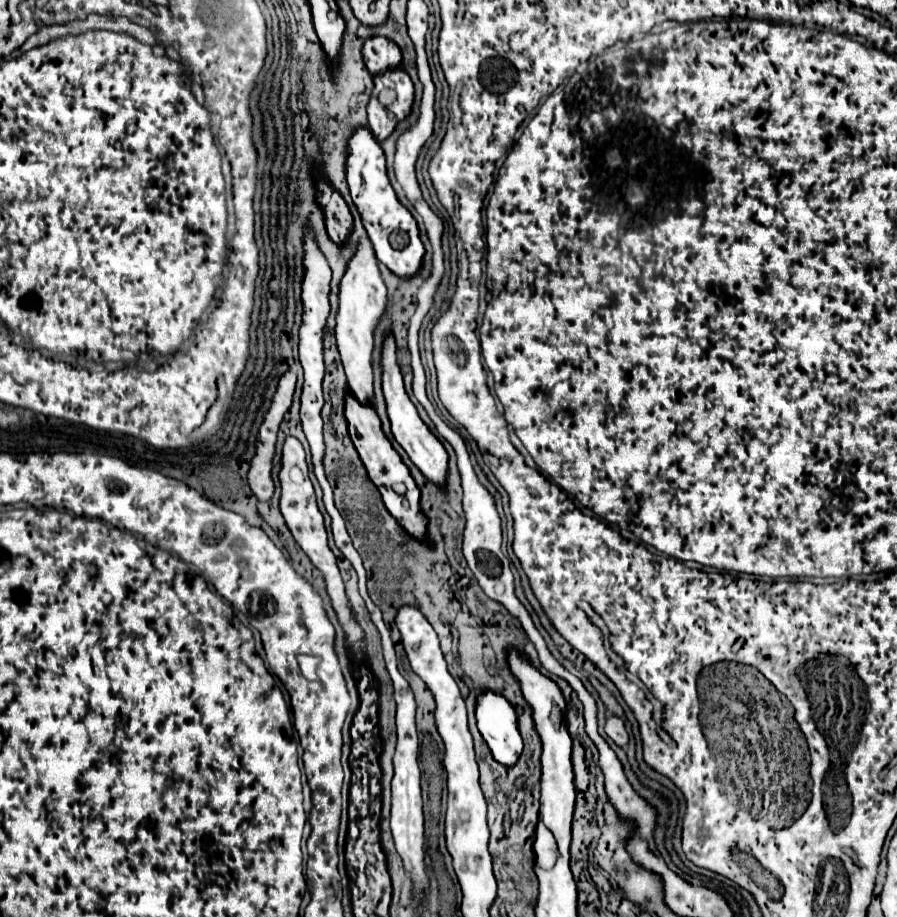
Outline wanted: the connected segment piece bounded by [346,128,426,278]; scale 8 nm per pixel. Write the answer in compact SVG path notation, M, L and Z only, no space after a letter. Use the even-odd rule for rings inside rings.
M358 128L350 142L350 156L346 160L346 178L348 178L348 186L352 192L352 200L362 216L362 224L368 232L368 238L374 244L374 252L376 258L386 264L386 268L400 276L400 278L412 278L418 274L418 270L422 268L422 260L424 260L424 244L420 240L420 230L418 224L414 220L414 216L408 212L408 208L398 200L394 188L388 182L386 176L386 160L384 160L384 152L380 148L380 144L376 142L376 138L370 134L368 128ZM396 236L404 238L404 244L396 246L394 240L398 240Z

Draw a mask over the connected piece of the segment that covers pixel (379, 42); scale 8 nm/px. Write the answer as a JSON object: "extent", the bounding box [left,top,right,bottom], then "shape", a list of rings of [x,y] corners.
{"extent":[364,36,402,76],"shape":[[[376,36],[364,42],[364,64],[372,76],[376,72],[384,72],[384,68],[400,68],[402,66],[402,52],[392,40],[384,36]]]}

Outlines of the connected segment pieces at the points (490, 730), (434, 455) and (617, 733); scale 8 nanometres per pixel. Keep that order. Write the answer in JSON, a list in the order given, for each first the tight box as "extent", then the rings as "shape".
[{"extent":[476,692,522,768],"shape":[[[484,692],[484,696],[478,698],[476,718],[480,734],[490,746],[494,760],[508,768],[516,764],[522,752],[522,736],[510,702],[498,692]]]},{"extent":[382,336,448,488],"shape":[[[388,336],[384,342],[384,352],[382,352],[382,390],[384,390],[384,398],[388,402],[388,418],[392,422],[392,434],[396,438],[396,442],[406,450],[406,454],[410,456],[410,460],[420,468],[420,472],[438,488],[446,488],[446,478],[448,478],[448,452],[442,446],[442,442],[430,432],[430,428],[422,422],[422,418],[416,412],[416,406],[410,402],[404,384],[402,384],[402,374],[396,362],[396,344],[394,338]]]},{"extent":[606,716,628,746],"shape":[[[614,716],[614,718],[608,718],[608,722],[606,722],[606,734],[618,744],[618,746],[626,746],[628,744],[628,732],[626,732],[626,726],[624,726],[624,720],[622,718],[618,718],[618,716]]]}]

